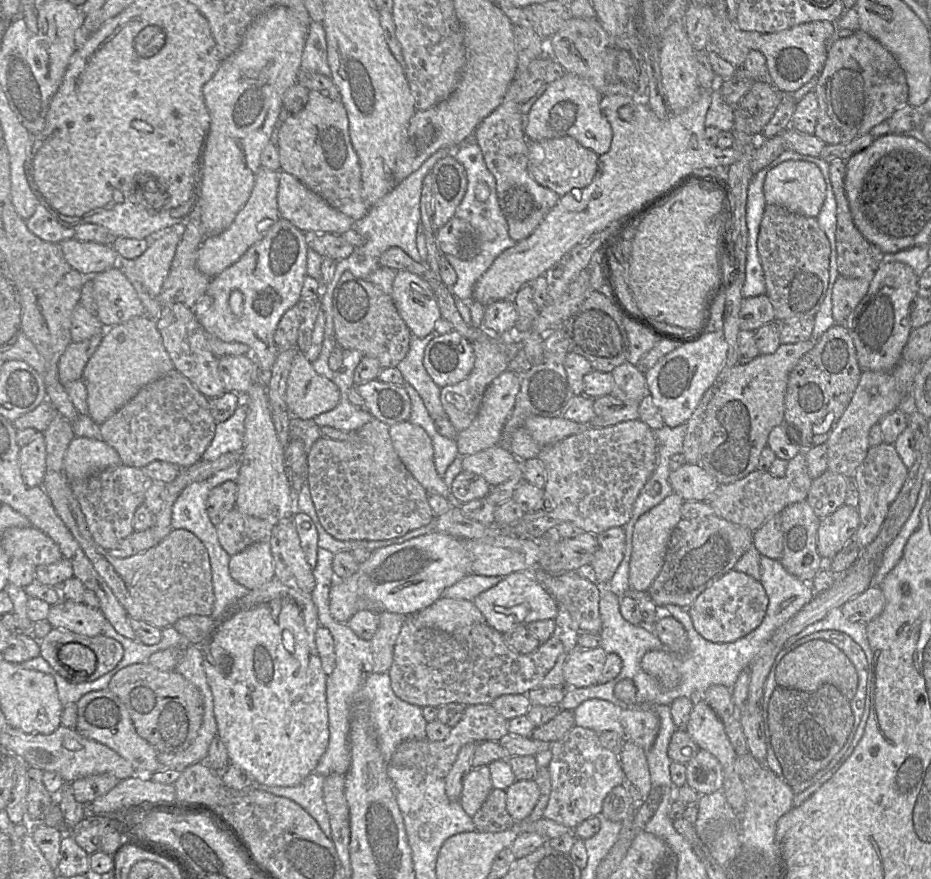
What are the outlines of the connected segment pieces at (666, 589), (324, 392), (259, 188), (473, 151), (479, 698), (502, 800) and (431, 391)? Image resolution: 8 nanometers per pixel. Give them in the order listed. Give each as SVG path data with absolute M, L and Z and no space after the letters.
M685 501L680 519L667 546L663 566L648 589L648 595L658 607L677 605L688 609L694 600L716 580L734 569L737 561L753 546L753 532L718 516L705 501Z
M297 353L287 382L286 405L292 417L314 420L334 409L340 399L338 387L315 372L304 354Z
M260 166L250 197L237 213L232 224L219 235L204 238L197 256L197 268L201 273L214 278L236 263L250 247L262 240L280 217L277 204L278 186L279 171L270 171Z
M476 142L460 144L459 148L454 151L454 158L464 166L467 174L466 193L456 208L455 215L469 222L478 231L481 246L477 255L469 260L462 260L452 255L445 255L445 257L457 274L457 281L450 288L452 295L464 301L475 301L472 298L472 292L476 281L504 250L514 246L517 242L509 236L507 222L502 215L497 199L496 180L487 168L479 145Z
M558 604L552 635L528 654L519 654L510 649L503 634L486 622L445 632L415 627L412 619L413 615L406 615L389 669L392 689L403 701L422 708L440 707L452 702L466 705L491 704L501 695L527 694L538 688L567 688L563 665L567 656L579 647L580 631L563 604Z
M493 788L472 820L480 832L502 832L511 828L516 821L507 811L506 791Z
M434 331L424 338L416 337L411 333L409 351L397 365L404 381L420 395L433 420L447 417L440 401L441 388L435 384L423 364L425 349L437 336L439 335Z

